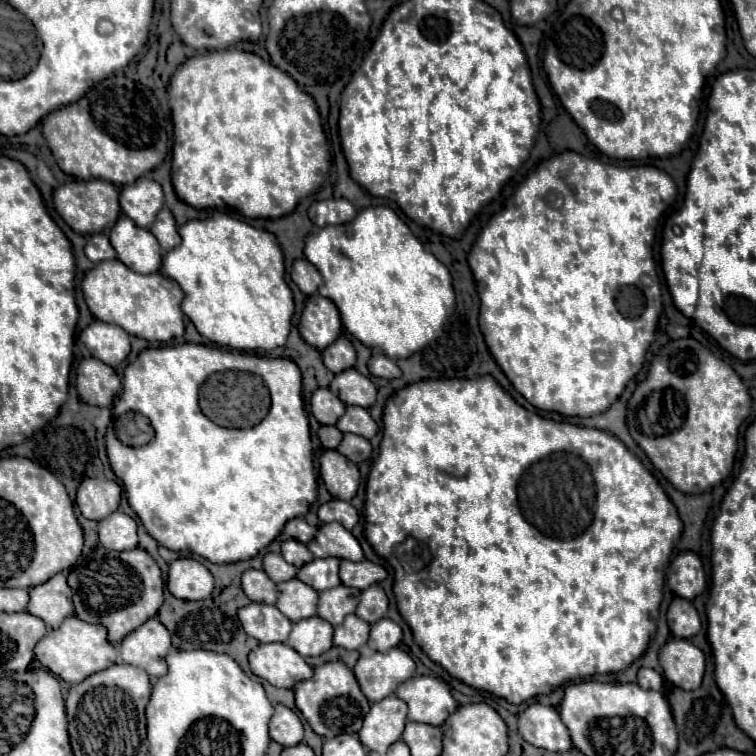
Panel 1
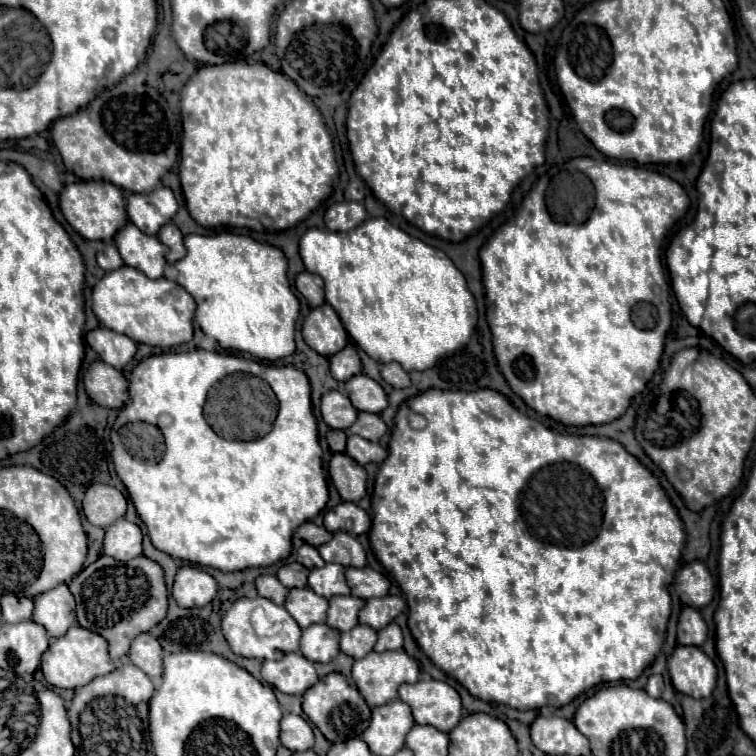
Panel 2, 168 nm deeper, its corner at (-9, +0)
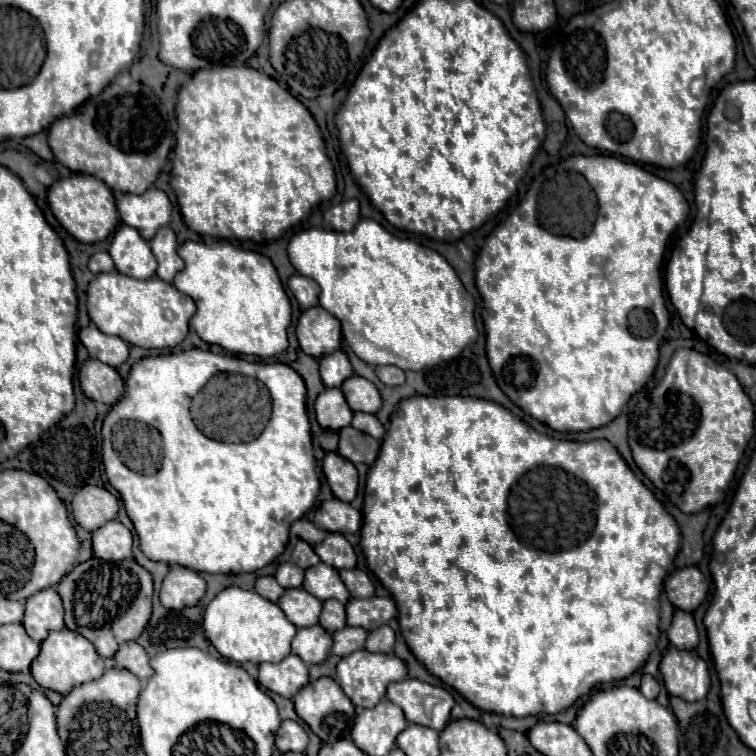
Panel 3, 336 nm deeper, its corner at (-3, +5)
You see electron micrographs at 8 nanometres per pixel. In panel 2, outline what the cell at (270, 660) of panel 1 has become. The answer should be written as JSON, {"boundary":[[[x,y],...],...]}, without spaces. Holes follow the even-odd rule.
{"boundary":[[[288,653],[280,661],[264,661],[262,679],[286,695],[300,697],[318,681],[318,675],[302,653]]]}

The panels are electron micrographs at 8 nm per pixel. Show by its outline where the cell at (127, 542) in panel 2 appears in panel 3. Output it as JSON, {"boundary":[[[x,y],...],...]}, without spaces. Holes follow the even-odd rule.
{"boundary":[[[110,520],[92,532],[94,554],[102,560],[132,558],[132,532],[118,520]]]}

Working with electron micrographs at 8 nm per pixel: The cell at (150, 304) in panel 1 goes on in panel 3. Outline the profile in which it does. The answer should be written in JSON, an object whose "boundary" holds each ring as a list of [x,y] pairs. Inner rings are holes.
{"boundary":[[[118,270],[102,272],[88,284],[88,316],[90,320],[108,334],[120,336],[122,340],[140,348],[172,348],[188,334],[188,322],[196,312],[196,304],[190,296],[182,294],[170,282],[152,276],[138,280]]]}

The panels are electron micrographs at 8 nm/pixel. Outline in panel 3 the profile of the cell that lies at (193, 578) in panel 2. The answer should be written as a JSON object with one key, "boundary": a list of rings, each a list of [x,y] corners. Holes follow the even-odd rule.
{"boundary":[[[172,566],[162,582],[160,602],[170,610],[182,610],[186,606],[196,606],[206,594],[204,578],[184,566]]]}

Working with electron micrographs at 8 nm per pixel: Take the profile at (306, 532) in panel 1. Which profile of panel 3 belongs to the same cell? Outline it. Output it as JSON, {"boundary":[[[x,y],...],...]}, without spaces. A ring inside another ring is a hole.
{"boundary":[[[302,518],[302,520],[296,520],[296,524],[292,524],[292,528],[290,528],[290,532],[294,534],[294,536],[298,536],[300,540],[304,540],[304,542],[308,542],[308,544],[318,544],[320,540],[324,540],[324,536],[326,536],[326,532],[324,530],[320,530],[318,526],[314,526],[310,520],[306,520],[306,518]]]}

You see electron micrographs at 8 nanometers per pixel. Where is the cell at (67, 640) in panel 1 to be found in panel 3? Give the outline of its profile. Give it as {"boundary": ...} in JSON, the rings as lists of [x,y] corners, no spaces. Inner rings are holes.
{"boundary":[[[64,628],[60,632],[50,632],[48,638],[42,642],[40,654],[32,662],[34,680],[42,688],[50,688],[60,694],[68,694],[70,688],[74,688],[82,682],[88,682],[88,680],[96,680],[102,674],[104,674],[104,658],[96,652],[94,644],[90,640],[86,640],[84,636],[80,636],[78,632],[72,632],[68,628]]]}

